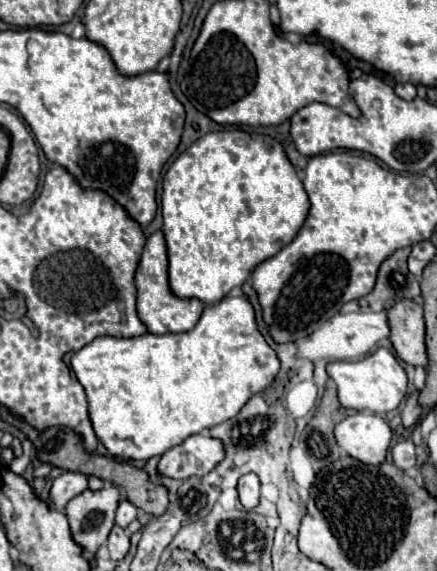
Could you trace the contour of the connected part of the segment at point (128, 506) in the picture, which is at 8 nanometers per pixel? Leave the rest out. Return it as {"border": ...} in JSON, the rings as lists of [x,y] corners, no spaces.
{"border":[[[121,498],[119,508],[117,508],[117,524],[121,528],[127,528],[135,518],[137,518],[137,508],[131,502],[127,502],[125,498]]]}

